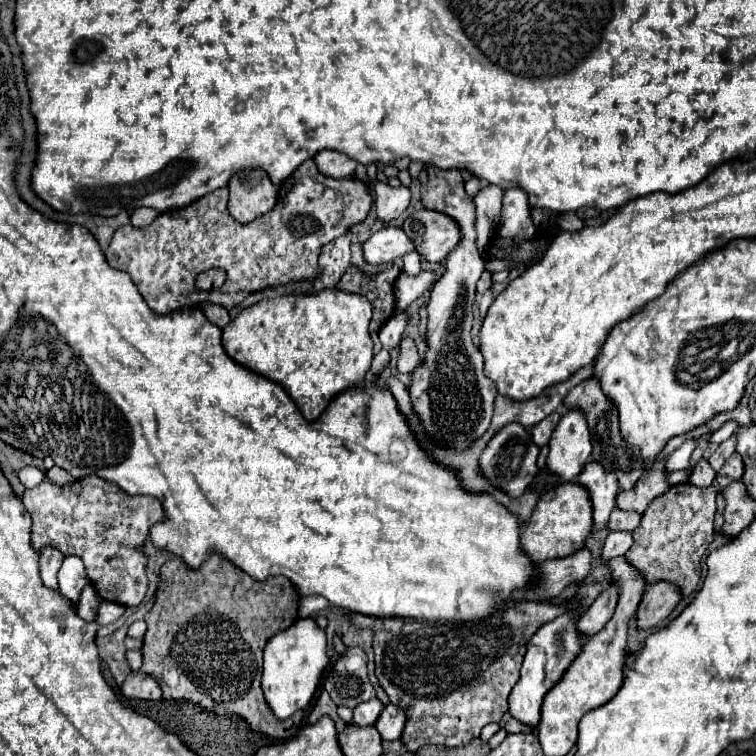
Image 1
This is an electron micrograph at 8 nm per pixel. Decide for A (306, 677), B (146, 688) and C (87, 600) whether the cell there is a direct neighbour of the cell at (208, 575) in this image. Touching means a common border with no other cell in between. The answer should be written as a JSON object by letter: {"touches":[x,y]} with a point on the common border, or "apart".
{"A":{"touches":[261,677]},"B":{"touches":[153,679]},"C":"apart"}

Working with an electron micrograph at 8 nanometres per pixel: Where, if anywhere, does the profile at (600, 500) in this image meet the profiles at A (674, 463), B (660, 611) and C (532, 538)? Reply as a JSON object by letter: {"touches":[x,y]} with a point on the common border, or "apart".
{"A":"apart","B":"apart","C":{"touches":[589,502]}}

